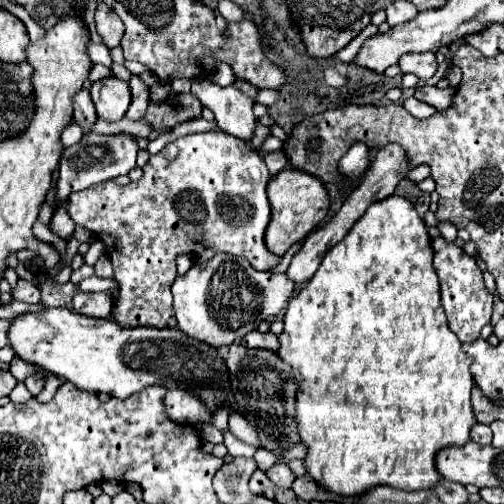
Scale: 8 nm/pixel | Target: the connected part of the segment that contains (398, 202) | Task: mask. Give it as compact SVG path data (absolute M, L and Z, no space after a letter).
M388 196L386 200L372 204L366 210L366 214L344 236L344 240L326 252L318 272L308 280L308 284L294 298L290 298L290 304L284 316L284 332L278 338L280 338L278 356L286 364L290 364L294 372L294 380L298 384L294 420L300 434L300 444L308 448L308 454L304 456L304 466L306 466L306 472L312 476L312 480L324 492L336 494L342 498L358 498L376 486L390 486L390 488L402 488L402 490L414 492L414 490L432 490L440 484L442 476L436 468L438 452L448 446L464 446L470 440L472 426L476 424L472 402L470 402L474 378L470 374L470 360L462 350L462 344L456 338L456 334L448 328L446 314L440 306L440 284L432 266L430 236L426 232L422 218L416 214L414 206L406 198Z

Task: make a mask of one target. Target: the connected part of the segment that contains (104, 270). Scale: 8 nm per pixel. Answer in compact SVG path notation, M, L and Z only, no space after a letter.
M102 255L94 265L95 275L102 278L111 278L114 280L113 267L110 259Z

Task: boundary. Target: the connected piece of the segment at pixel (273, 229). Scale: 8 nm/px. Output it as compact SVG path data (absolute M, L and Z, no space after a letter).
M284 168L280 174L276 174L268 184L268 200L272 204L272 220L268 224L266 232L266 246L272 254L284 256L286 250L302 242L328 214L330 210L330 196L322 184L320 178L298 172L296 168Z

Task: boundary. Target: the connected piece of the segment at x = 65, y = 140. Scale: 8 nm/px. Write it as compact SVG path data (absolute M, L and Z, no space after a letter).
M72 124L72 126L68 126L68 128L62 132L62 144L64 144L66 148L74 146L76 142L80 142L80 138L82 138L82 132L80 132L80 126L78 126L78 124Z

